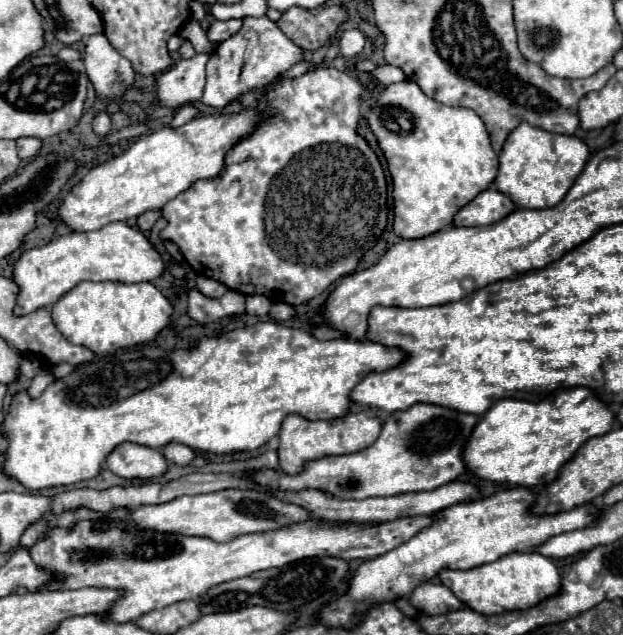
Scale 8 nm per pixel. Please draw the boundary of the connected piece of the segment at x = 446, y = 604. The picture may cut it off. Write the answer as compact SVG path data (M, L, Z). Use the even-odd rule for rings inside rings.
M423 582L419 584L413 594L409 596L409 602L427 616L439 616L453 610L459 610L463 602L443 584L435 582Z

